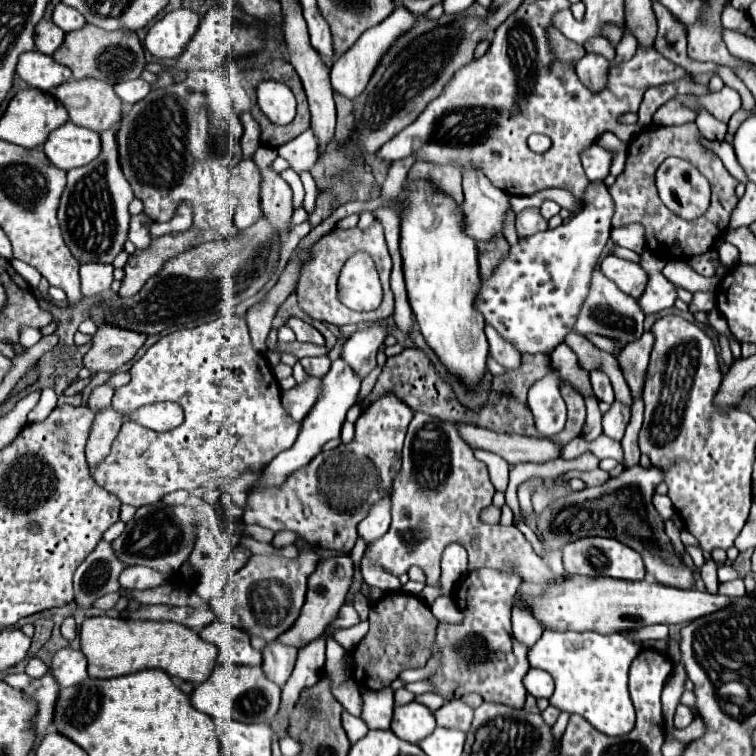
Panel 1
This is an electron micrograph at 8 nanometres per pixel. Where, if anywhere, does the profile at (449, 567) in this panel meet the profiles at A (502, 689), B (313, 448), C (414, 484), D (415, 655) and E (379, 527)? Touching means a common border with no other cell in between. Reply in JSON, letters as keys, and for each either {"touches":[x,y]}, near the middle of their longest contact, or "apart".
{"A":{"touches":[458,582]},"B":"apart","C":{"touches":[441,557]},"D":{"touches":[423,601]},"E":"apart"}

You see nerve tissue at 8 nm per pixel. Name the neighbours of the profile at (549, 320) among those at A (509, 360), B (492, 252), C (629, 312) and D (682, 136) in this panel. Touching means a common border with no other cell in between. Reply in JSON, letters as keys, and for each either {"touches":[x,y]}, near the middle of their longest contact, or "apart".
{"A":{"touches":[503,338]},"B":{"touches":[497,264]},"C":{"touches":[584,300]},"D":{"touches":[613,208]}}

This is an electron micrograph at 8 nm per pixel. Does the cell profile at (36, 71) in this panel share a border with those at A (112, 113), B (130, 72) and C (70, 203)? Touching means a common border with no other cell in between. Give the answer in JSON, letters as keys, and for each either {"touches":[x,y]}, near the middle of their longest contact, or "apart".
{"A":{"touches":[61,84]},"B":{"touches":[64,65]},"C":"apart"}

